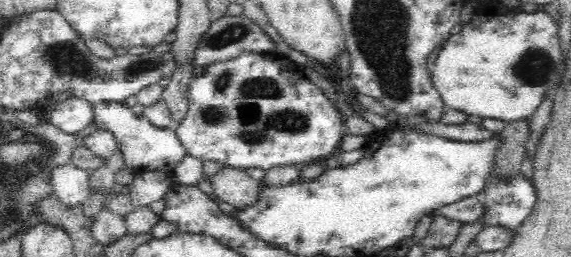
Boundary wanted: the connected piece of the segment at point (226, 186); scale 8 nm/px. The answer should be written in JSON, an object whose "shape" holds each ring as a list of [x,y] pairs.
{"shape":[[[223,166],[209,177],[212,183],[212,196],[233,207],[248,206],[258,198],[261,181],[251,178],[245,170]]]}

